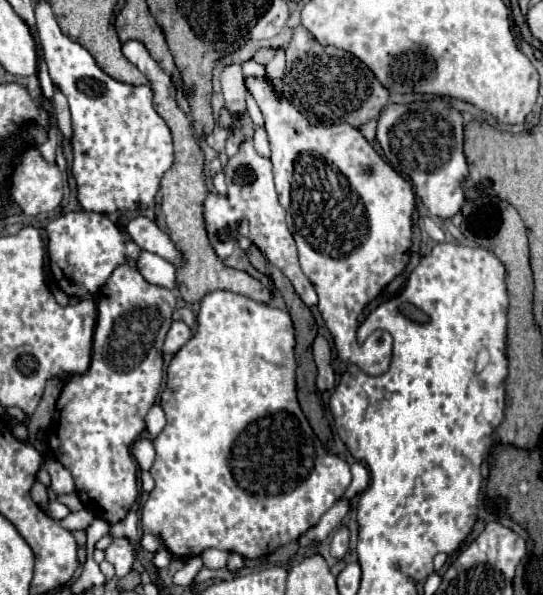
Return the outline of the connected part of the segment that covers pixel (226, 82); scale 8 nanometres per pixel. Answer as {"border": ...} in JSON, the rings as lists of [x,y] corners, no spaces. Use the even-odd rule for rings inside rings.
{"border":[[[233,63],[227,65],[221,73],[221,87],[223,87],[223,95],[225,95],[225,103],[227,109],[231,113],[240,112],[241,108],[246,108],[245,87],[243,87],[243,79],[241,79],[241,65]]]}

